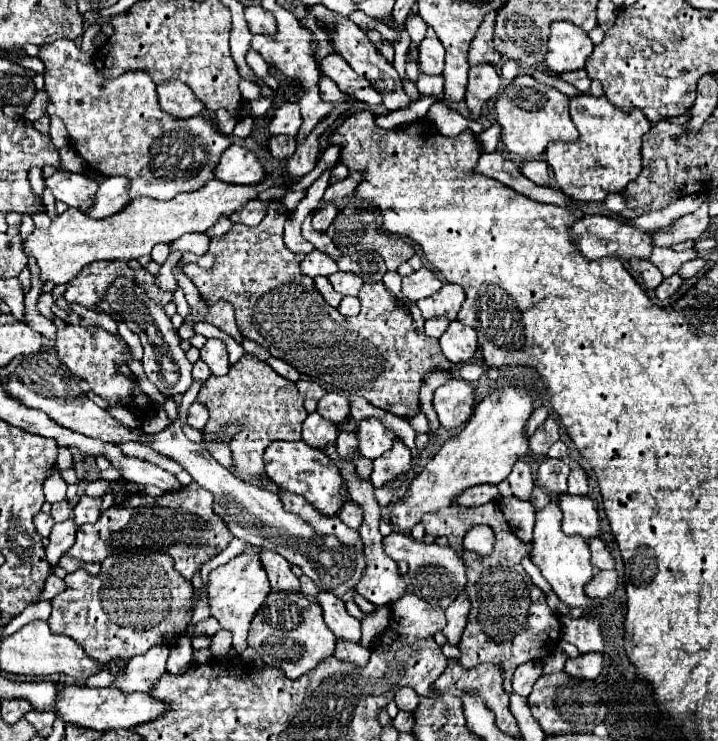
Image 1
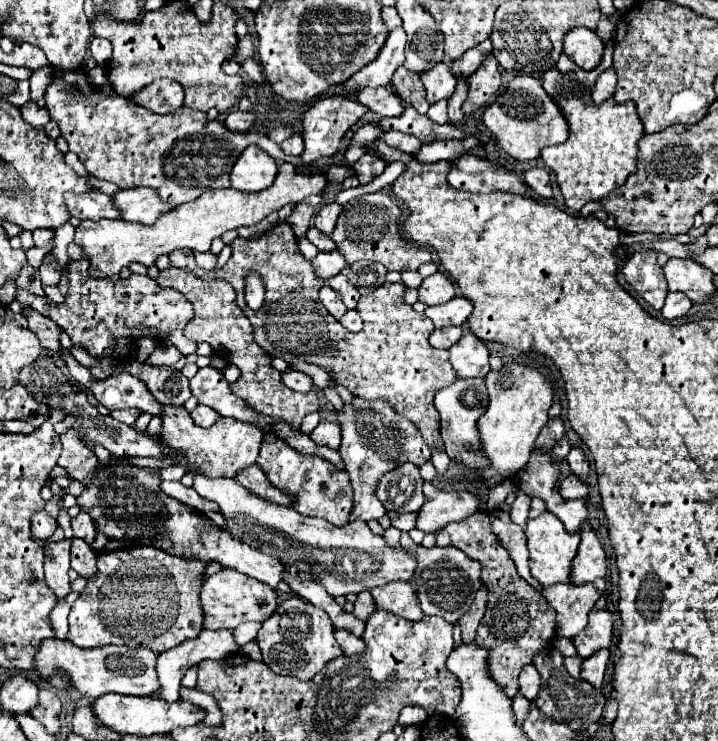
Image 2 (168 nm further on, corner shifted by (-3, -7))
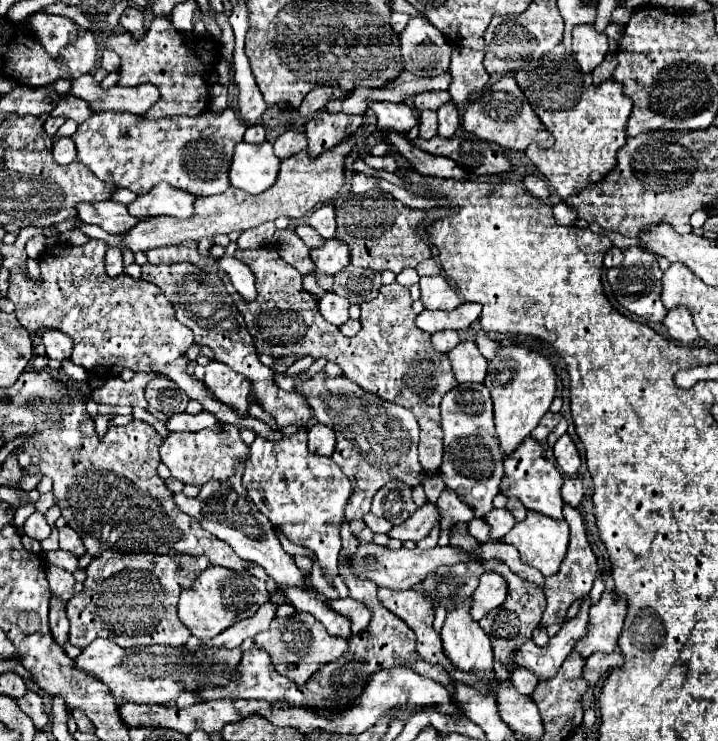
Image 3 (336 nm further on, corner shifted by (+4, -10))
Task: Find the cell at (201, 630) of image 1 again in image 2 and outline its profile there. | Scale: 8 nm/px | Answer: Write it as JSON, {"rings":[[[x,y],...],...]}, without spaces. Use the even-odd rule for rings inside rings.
{"rings":[[[201,630],[201,634],[193,640],[187,640],[185,644],[179,644],[177,648],[165,650],[159,654],[157,660],[157,676],[159,676],[159,698],[167,702],[177,702],[179,700],[179,690],[181,690],[181,678],[183,674],[191,668],[197,666],[201,660],[223,660],[225,656],[235,656],[239,652],[239,644],[235,642],[233,630]]]}

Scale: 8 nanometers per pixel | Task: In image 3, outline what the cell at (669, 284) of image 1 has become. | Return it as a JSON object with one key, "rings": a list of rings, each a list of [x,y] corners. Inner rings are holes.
{"rings":[[[676,307],[676,309],[670,309],[668,315],[664,317],[662,321],[670,333],[672,339],[680,341],[680,343],[690,343],[698,337],[698,331],[690,319],[690,313],[682,307]]]}

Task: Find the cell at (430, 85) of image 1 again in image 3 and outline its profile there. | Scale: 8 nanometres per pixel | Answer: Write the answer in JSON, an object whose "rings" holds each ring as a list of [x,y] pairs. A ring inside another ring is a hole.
{"rings":[[[422,111],[420,113],[420,137],[430,139],[438,131],[438,121],[436,121],[436,111]]]}

